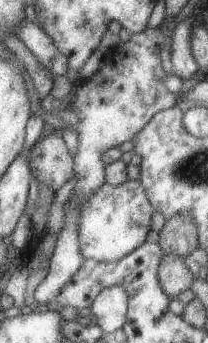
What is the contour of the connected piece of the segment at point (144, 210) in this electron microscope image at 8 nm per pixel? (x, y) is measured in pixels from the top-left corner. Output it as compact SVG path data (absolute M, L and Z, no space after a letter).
M125 180L118 186L103 182L78 206L78 242L84 258L112 262L131 253L145 242L154 212L139 180Z

